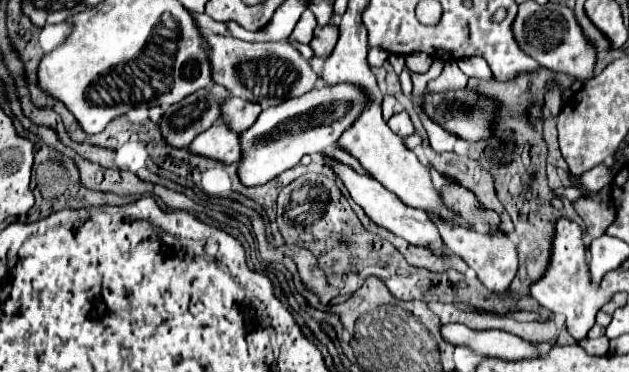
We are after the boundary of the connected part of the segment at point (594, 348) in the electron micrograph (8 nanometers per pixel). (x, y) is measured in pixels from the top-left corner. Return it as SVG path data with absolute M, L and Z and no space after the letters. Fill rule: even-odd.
M605 335L596 339L586 337L579 341L578 344L583 347L588 354L593 356L604 356L609 350L609 339Z

